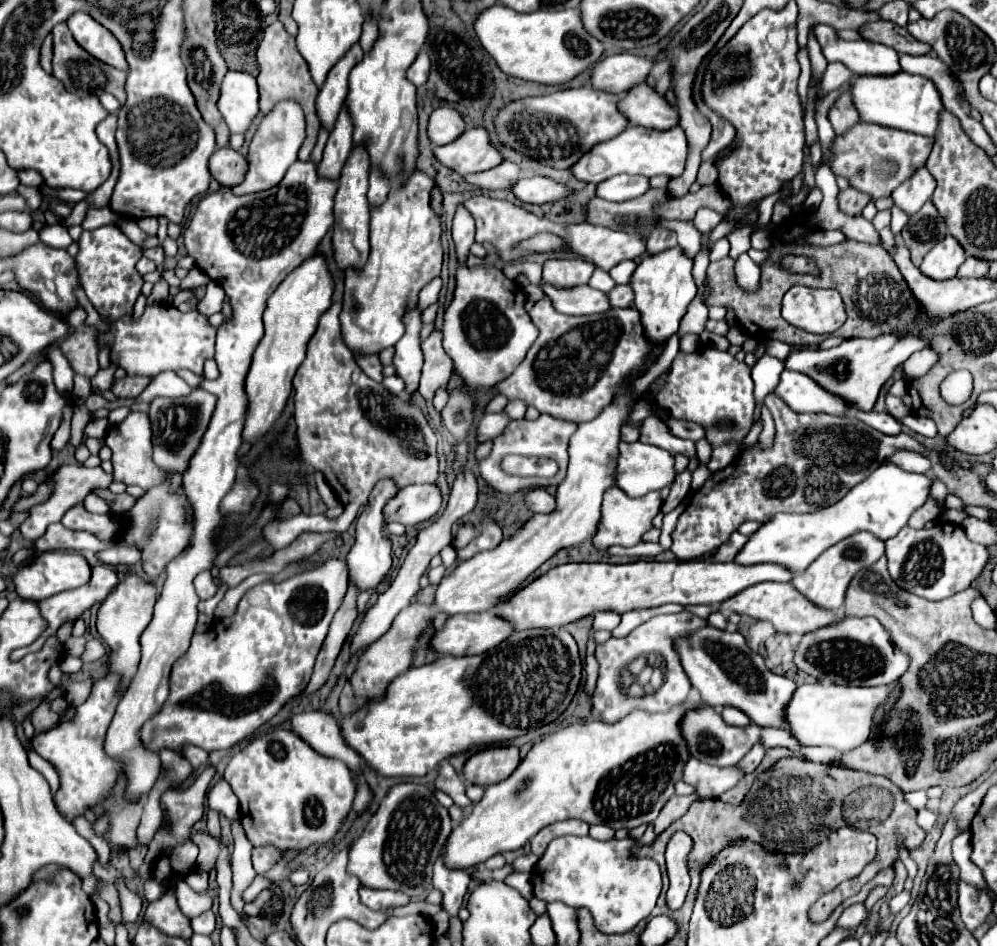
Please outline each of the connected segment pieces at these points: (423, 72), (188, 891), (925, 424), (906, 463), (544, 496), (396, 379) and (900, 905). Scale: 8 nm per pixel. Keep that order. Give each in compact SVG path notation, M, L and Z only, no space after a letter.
M420 52L418 58L414 60L414 64L408 68L406 78L414 84L414 86L422 86L428 80L428 72L430 72L430 58L426 56L426 52Z
M178 882L176 886L176 898L180 904L180 910L188 916L188 918L196 918L202 912L208 912L212 908L212 898L206 894L196 894L188 884Z
M908 414L902 424L926 438L934 438L936 436L936 424L930 420L930 418L922 418L922 416L916 416L916 414Z
M904 448L896 450L896 454L892 454L890 460L894 460L894 464L898 464L900 468L906 468L908 472L918 472L918 474L926 474L932 468L932 460L926 454L904 450Z
M532 488L524 492L524 504L536 514L546 514L554 510L554 496L544 488Z
M390 376L390 378L384 378L384 382L382 382L386 388L388 388L388 392L394 392L394 394L402 394L404 392L404 380L400 378L400 376Z
M903 890L900 894L894 896L889 902L889 910L892 915L897 915L910 901L911 893Z

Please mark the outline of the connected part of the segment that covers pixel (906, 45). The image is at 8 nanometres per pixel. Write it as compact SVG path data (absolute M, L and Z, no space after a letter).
M888 20L868 22L858 32L864 40L886 44L886 46L894 48L898 54L916 54L916 56L920 56L920 54L930 52L928 44L914 40L914 36L910 36L910 32L904 26L898 26L898 24L888 22Z

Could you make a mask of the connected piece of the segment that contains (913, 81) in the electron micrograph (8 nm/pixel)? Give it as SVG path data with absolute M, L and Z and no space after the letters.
M896 72L890 76L852 76L850 96L862 122L898 128L920 136L934 136L938 112L942 110L942 100L936 86L922 76L906 72Z

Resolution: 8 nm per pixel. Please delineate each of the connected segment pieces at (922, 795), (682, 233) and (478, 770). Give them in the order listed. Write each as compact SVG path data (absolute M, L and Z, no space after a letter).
M916 790L916 792L908 792L908 794L904 794L904 796L906 796L908 804L910 804L910 806L914 806L916 810L922 810L922 808L926 806L926 802L928 802L926 790Z
M668 220L664 226L668 230L674 230L676 232L678 244L684 248L684 252L690 258L694 258L694 254L700 248L700 236L702 236L700 230L694 226L694 222L690 222L690 220L686 220L686 222L682 222L682 220Z
M492 746L478 750L464 764L464 778L472 784L490 786L504 780L514 772L520 762L520 752L516 746Z

